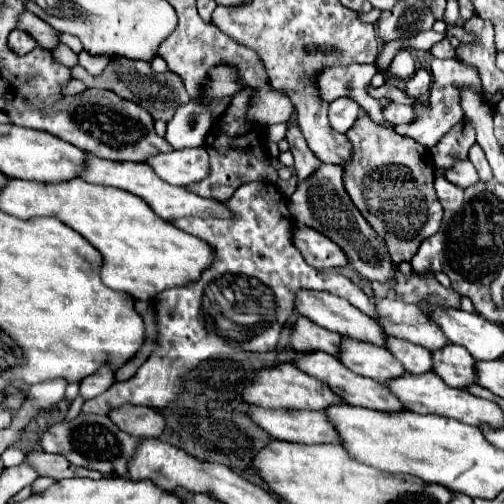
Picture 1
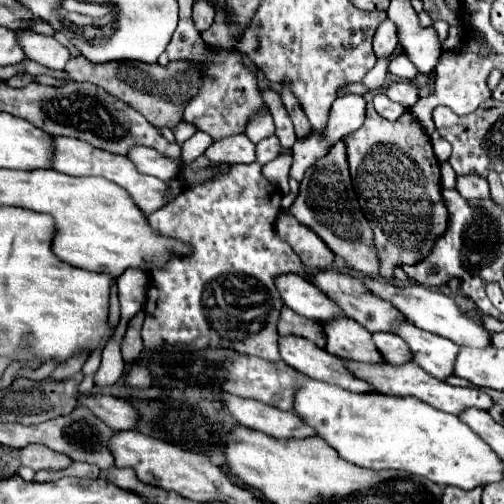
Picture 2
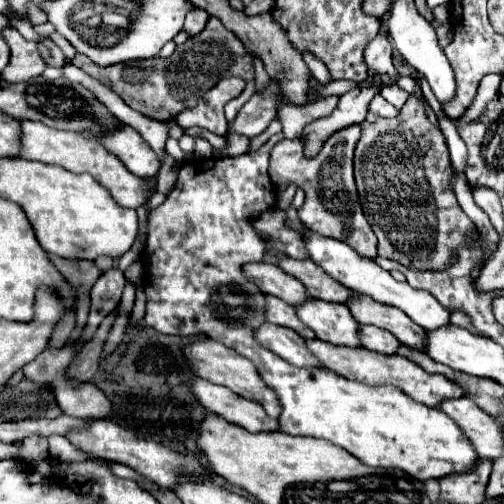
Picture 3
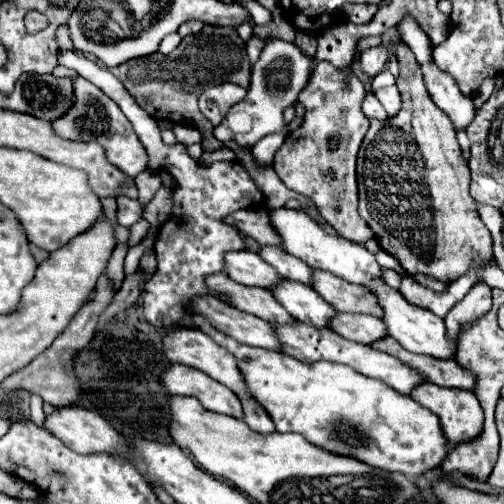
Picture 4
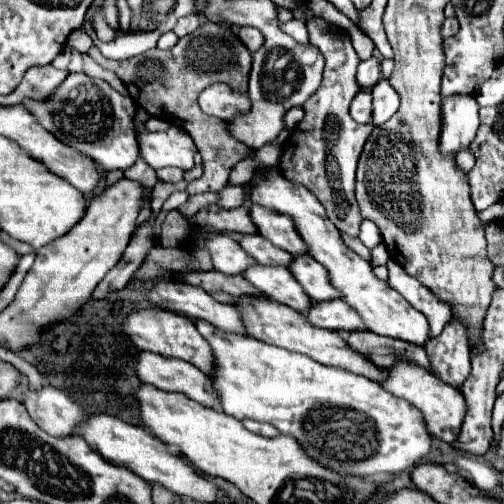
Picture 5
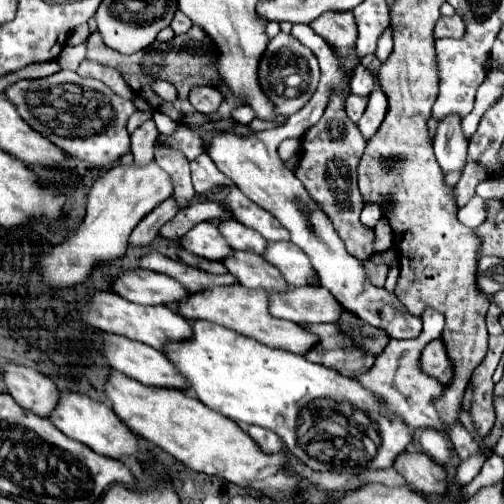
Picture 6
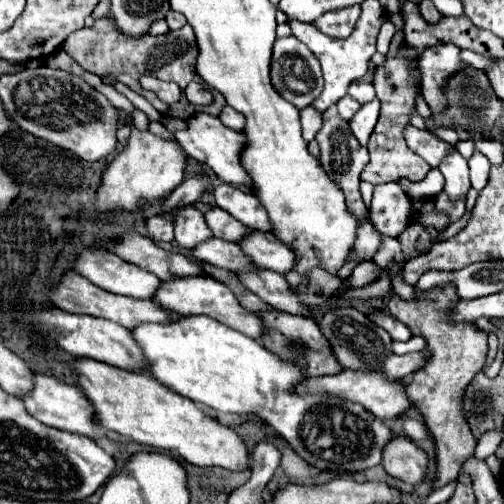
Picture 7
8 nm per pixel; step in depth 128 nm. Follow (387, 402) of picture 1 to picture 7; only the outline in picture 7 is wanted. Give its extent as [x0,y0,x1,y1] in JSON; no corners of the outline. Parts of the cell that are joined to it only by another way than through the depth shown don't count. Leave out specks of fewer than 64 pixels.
[74,250,162,300]

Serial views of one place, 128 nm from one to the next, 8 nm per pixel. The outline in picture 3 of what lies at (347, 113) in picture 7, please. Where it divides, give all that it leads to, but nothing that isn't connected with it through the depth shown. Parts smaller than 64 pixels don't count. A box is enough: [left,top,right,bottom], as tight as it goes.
[370,94,398,118]

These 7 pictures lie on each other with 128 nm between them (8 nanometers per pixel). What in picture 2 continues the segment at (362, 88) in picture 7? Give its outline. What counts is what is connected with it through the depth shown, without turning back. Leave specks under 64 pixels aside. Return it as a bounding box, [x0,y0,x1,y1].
[374,20,398,56]

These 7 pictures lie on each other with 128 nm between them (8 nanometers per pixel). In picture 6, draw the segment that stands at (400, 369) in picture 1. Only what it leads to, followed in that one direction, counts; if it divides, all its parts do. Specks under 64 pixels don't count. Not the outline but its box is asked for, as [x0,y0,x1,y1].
[224,250,288,292]

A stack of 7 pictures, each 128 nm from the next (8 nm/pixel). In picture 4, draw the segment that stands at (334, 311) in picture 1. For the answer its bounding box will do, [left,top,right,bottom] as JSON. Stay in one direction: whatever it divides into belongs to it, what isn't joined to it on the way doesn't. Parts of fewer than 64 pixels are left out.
[226,250,284,290]

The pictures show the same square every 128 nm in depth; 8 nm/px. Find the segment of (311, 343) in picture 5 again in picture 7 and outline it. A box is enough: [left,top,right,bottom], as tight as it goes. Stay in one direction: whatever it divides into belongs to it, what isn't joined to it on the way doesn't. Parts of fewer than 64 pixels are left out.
[156,276,264,340]

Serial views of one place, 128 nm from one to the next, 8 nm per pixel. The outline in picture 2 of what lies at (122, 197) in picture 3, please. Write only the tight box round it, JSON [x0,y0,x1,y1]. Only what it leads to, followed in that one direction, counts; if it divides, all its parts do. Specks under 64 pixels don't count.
[54,136,168,214]

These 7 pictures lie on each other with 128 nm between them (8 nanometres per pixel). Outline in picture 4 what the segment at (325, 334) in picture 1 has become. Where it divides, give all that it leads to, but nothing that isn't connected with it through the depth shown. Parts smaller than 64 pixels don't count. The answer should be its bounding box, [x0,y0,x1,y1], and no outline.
[206,274,296,324]

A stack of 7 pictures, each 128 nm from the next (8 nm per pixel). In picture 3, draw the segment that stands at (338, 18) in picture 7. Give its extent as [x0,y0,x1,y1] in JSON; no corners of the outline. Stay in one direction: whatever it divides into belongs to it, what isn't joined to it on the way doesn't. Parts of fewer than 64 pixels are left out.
[270,126,376,258]

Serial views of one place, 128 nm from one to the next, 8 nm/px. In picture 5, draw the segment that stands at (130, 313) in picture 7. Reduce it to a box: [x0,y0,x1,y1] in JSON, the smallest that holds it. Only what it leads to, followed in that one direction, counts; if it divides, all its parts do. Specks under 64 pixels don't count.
[124,310,214,376]

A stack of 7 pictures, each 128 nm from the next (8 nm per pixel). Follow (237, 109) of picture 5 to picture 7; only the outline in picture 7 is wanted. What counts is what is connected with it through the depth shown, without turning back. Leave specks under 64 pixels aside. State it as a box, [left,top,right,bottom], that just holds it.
[184,82,244,130]

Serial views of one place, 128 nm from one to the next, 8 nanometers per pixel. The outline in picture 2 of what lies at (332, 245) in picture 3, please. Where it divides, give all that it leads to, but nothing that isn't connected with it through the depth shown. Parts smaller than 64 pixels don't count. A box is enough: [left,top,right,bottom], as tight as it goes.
[364,278,492,348]

